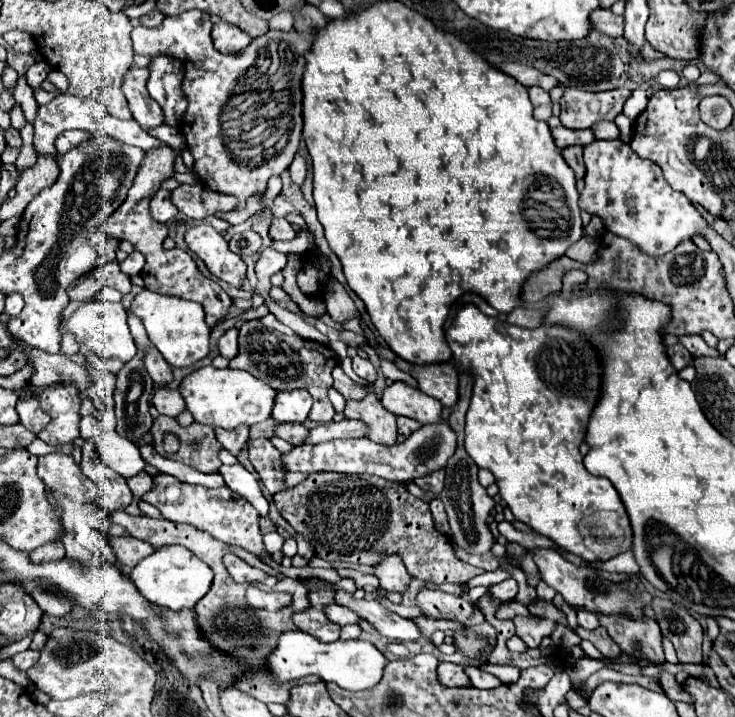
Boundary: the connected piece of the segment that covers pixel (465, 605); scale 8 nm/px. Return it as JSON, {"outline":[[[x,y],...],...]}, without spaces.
{"outline":[[[424,588],[416,600],[424,614],[430,618],[456,620],[466,628],[484,622],[484,614],[476,606],[472,606],[472,602],[468,602],[464,596],[452,596],[440,590]]]}

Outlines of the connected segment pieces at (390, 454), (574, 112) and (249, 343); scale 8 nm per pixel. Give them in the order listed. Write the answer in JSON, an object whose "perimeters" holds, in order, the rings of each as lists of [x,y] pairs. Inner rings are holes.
{"perimeters":[[[[446,422],[424,424],[416,434],[408,436],[404,444],[392,448],[370,442],[368,438],[354,440],[331,440],[320,444],[294,446],[288,454],[282,454],[282,470],[286,472],[338,472],[338,474],[376,474],[392,482],[408,482],[432,474],[432,470],[442,470],[448,458],[456,452],[456,434]]],[[[564,87],[564,96],[560,100],[562,112],[560,122],[566,128],[584,130],[592,128],[592,124],[600,120],[614,122],[618,114],[622,114],[624,102],[630,98],[632,90],[616,88],[608,92],[590,92],[579,88]]],[[[248,320],[240,328],[240,352],[230,360],[230,368],[246,370],[276,390],[310,390],[312,386],[316,386],[316,412],[310,412],[310,420],[332,422],[334,408],[328,400],[328,388],[332,386],[332,370],[338,362],[338,356],[326,344],[302,340],[298,336],[288,338],[274,332],[272,328],[266,328],[260,320]]]]}

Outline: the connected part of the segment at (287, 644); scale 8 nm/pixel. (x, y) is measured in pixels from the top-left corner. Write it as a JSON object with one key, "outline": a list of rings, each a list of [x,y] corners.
{"outline":[[[284,632],[278,640],[278,648],[274,648],[270,654],[270,670],[278,682],[316,674],[320,680],[334,682],[352,692],[376,686],[386,664],[386,656],[368,640],[336,640],[332,644],[324,644],[306,632]]]}

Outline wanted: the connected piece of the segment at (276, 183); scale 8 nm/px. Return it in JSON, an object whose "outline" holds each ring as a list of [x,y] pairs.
{"outline":[[[273,176],[270,178],[267,184],[267,190],[264,198],[262,199],[262,210],[270,210],[274,199],[282,190],[282,182],[279,176]]]}

